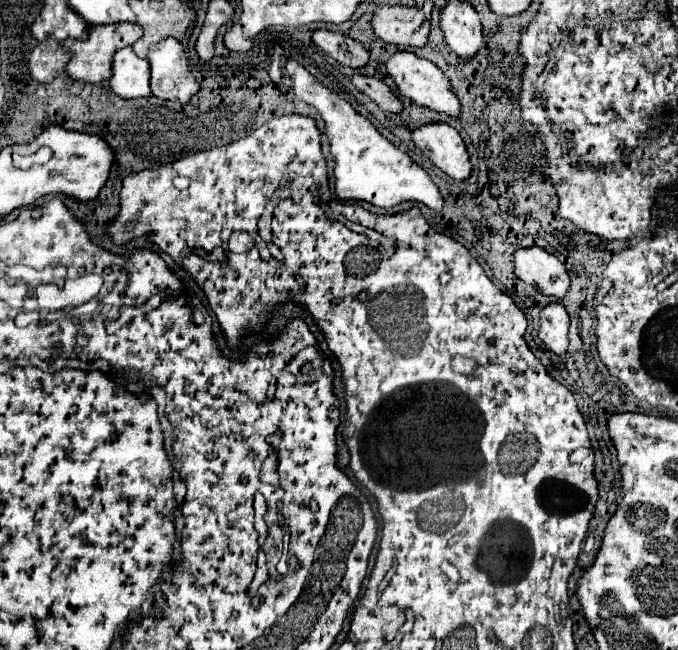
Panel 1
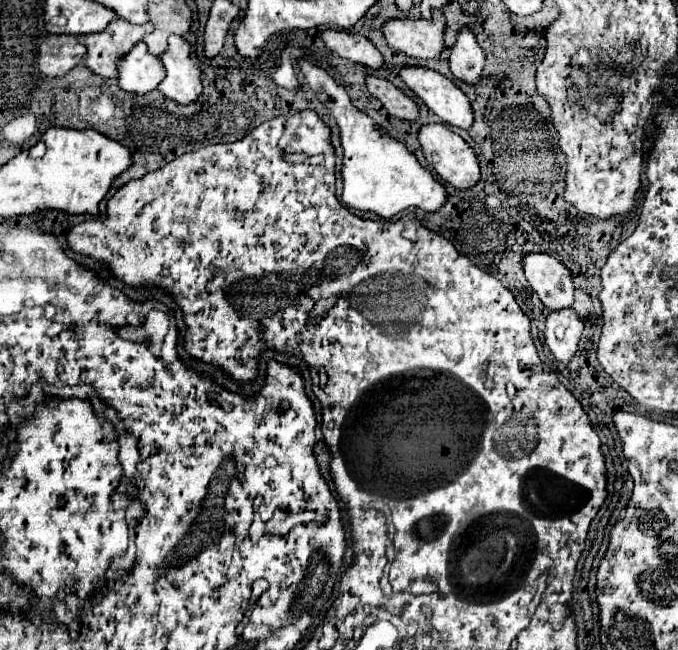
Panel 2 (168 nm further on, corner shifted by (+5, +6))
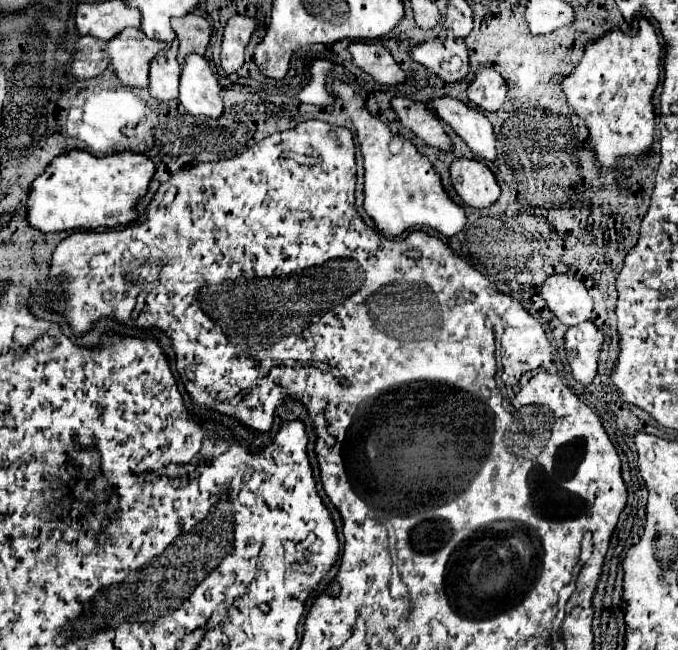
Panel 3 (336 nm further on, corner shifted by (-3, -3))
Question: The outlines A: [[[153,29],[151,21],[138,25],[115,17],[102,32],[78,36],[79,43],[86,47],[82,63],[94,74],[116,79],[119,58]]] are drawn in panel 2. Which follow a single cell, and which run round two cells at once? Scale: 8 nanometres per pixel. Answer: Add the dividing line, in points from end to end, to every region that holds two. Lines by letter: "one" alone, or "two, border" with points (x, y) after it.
A: one

